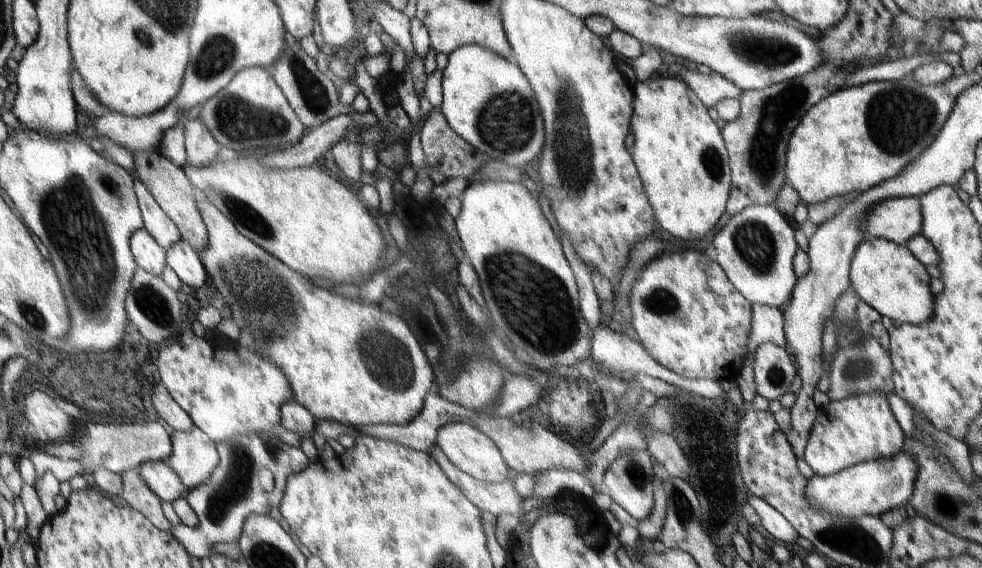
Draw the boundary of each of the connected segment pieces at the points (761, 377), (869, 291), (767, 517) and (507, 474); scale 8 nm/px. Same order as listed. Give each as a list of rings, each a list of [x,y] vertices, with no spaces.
[[[770,342],[755,350],[752,369],[755,391],[768,401],[790,393],[790,384],[797,374],[792,353]]]
[[[868,238],[858,244],[850,264],[850,284],[858,298],[862,298],[881,316],[893,320],[894,324],[926,324],[934,316],[934,295],[930,292],[930,274],[926,267],[906,248],[886,238]]]
[[[752,494],[749,495],[748,502],[760,517],[762,526],[764,526],[769,534],[772,534],[772,536],[782,542],[796,542],[799,536],[797,531],[794,530],[786,518],[779,512],[776,512],[772,506]]]
[[[454,422],[437,430],[435,444],[446,454],[446,458],[462,472],[487,483],[503,483],[515,476],[508,468],[498,447],[478,428],[466,422]]]

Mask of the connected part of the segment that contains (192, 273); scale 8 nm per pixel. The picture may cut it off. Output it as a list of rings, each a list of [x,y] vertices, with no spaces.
[[[187,241],[177,242],[165,250],[165,253],[167,265],[176,272],[184,284],[188,284],[194,290],[206,284],[208,272],[196,249],[193,249]]]

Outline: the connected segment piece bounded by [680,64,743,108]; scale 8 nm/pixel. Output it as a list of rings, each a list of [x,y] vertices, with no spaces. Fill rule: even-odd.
[[[689,64],[682,68],[680,73],[682,82],[686,83],[707,108],[714,108],[717,102],[724,98],[740,100],[743,94],[738,86],[734,86],[720,74],[704,72]]]

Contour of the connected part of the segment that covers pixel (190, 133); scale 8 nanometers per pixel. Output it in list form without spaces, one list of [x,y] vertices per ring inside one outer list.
[[[196,117],[192,120],[184,120],[183,129],[185,134],[185,149],[188,155],[188,162],[194,168],[202,168],[213,164],[221,144],[214,140],[214,136],[202,120]]]

